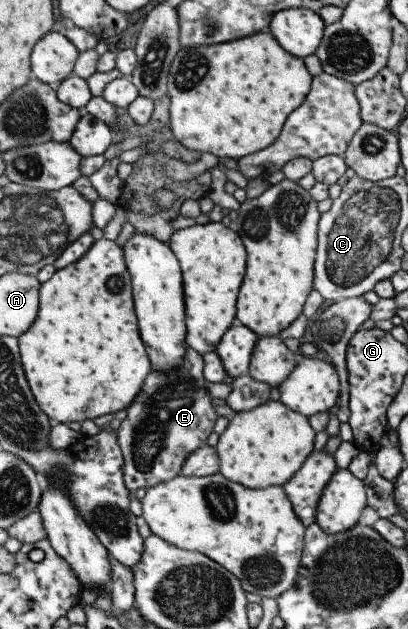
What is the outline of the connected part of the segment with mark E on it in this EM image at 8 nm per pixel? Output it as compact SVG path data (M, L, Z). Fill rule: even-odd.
M188 346L178 367L167 373L151 370L146 375L116 431L123 456L123 483L129 492L147 489L180 475L186 457L206 444L217 416L204 381L202 355Z

